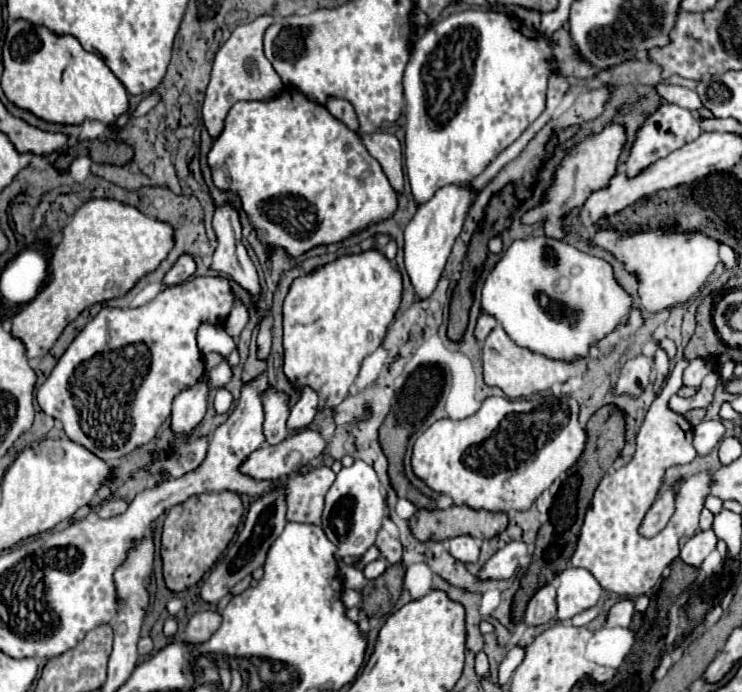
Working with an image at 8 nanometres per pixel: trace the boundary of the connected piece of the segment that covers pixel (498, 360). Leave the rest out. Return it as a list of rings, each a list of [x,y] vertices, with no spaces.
[[[495,326],[483,342],[483,378],[487,386],[497,386],[505,392],[507,398],[525,398],[543,390],[549,390],[553,384],[563,384],[573,376],[587,372],[591,360],[597,360],[599,350],[593,346],[589,354],[575,360],[551,360],[543,354],[535,354],[527,348],[517,346],[501,326]]]

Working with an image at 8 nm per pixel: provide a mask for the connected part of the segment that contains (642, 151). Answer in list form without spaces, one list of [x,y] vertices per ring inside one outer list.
[[[663,102],[653,114],[649,114],[645,118],[645,122],[639,126],[637,130],[637,136],[635,136],[635,142],[631,146],[631,154],[629,158],[625,160],[625,168],[627,168],[627,178],[635,178],[639,176],[645,168],[649,168],[651,164],[655,164],[657,160],[669,156],[671,152],[691,144],[693,140],[697,140],[699,136],[703,134],[701,130],[701,124],[697,120],[697,116],[687,110],[687,108],[681,108],[677,104],[671,104],[671,102]]]

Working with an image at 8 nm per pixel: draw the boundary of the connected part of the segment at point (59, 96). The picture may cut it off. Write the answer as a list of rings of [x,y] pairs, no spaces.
[[[17,20],[7,30],[3,64],[5,70],[1,88],[7,100],[45,122],[77,126],[87,118],[101,124],[111,124],[129,110],[125,86],[97,54],[85,52],[79,40],[73,36],[59,38],[43,26]]]

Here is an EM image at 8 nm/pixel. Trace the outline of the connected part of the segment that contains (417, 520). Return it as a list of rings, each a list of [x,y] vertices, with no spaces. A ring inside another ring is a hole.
[[[451,506],[447,510],[417,510],[411,520],[409,520],[409,528],[411,528],[411,534],[421,540],[421,542],[441,542],[441,540],[449,540],[449,538],[455,538],[455,536],[463,536],[463,534],[469,534],[473,538],[479,538],[479,540],[489,540],[493,536],[497,536],[497,530],[499,534],[507,528],[507,514],[499,512],[499,514],[493,514],[493,512],[475,512],[471,508],[463,508],[463,506]]]

